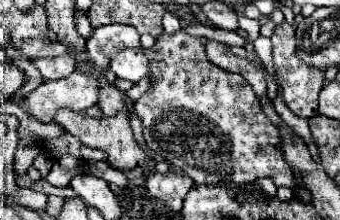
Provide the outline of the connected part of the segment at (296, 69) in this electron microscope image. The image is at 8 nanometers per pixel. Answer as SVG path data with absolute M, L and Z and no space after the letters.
M287 22L279 24L277 30L271 36L273 42L273 66L275 66L275 74L279 78L281 84L281 94L285 104L301 118L311 118L317 114L317 94L323 88L323 72L311 66L305 66L305 62L301 62L295 54L295 28Z

